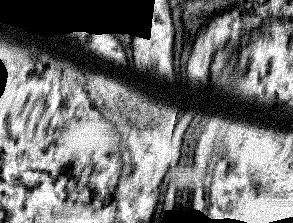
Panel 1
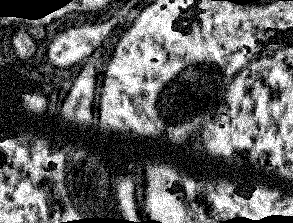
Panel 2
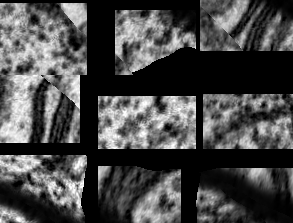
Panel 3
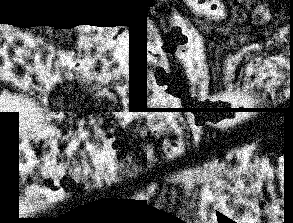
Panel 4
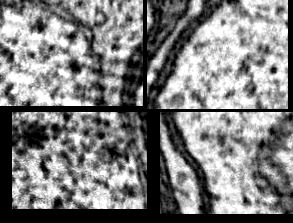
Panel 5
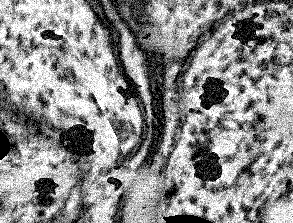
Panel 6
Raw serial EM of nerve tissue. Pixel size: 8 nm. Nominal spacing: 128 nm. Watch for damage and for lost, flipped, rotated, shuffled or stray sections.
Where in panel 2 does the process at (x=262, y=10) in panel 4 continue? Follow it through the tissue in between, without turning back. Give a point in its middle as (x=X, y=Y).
(x=23, y=44)

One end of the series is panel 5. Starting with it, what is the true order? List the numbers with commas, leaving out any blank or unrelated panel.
5, 6, 3, 1, 4, 2

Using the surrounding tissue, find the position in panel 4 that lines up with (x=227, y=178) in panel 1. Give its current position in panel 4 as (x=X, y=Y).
(x=193, y=214)

